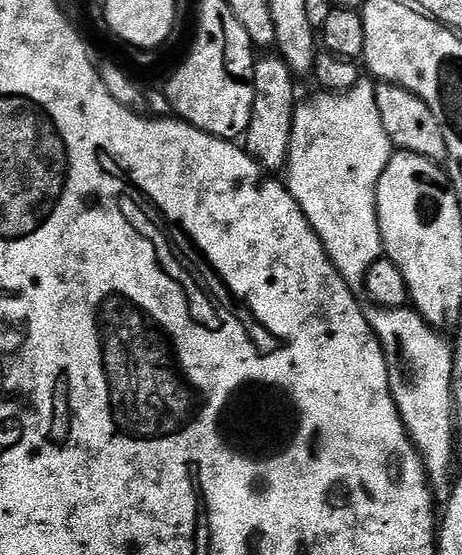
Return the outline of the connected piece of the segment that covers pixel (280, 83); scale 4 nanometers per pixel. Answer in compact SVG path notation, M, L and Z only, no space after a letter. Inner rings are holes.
M262 54L255 59L252 122L248 122L244 147L246 153L270 174L281 173L286 167L286 155L296 107L294 83L296 77L284 57L277 54Z

